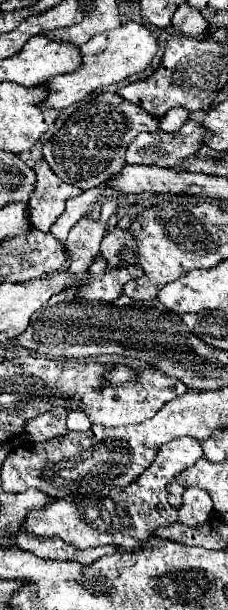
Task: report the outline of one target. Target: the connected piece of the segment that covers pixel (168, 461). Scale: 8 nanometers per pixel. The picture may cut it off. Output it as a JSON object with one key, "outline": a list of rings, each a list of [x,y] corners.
{"outline":[[[184,436],[182,440],[172,440],[170,444],[164,444],[158,450],[154,464],[150,464],[150,468],[142,472],[142,478],[134,480],[134,484],[126,488],[102,490],[96,496],[56,498],[52,500],[52,504],[46,504],[46,508],[30,512],[30,516],[26,516],[26,520],[22,522],[22,532],[38,538],[58,536],[76,548],[116,544],[120,546],[120,552],[134,552],[142,546],[142,542],[152,536],[152,530],[158,526],[168,526],[172,522],[184,522],[190,526],[202,524],[212,512],[212,500],[204,490],[188,488],[184,492],[184,504],[178,510],[170,508],[170,504],[166,502],[168,484],[174,474],[182,472],[198,458],[202,458],[202,446],[198,440],[188,436]]]}

